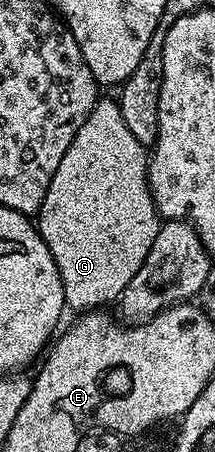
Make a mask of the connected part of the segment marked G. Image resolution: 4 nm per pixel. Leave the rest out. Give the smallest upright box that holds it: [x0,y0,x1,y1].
[37,97,161,313]

